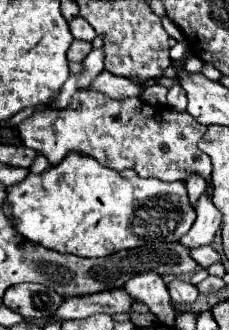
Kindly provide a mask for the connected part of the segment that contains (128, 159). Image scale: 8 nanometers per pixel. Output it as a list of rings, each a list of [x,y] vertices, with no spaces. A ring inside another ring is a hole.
[[[94,88],[78,90],[68,108],[36,110],[18,124],[18,132],[22,142],[44,154],[50,164],[58,164],[68,152],[80,152],[118,172],[132,168],[138,176],[154,176],[164,182],[186,182],[192,174],[198,174],[210,182],[210,158],[198,148],[206,126],[200,126],[188,112],[168,110],[162,104],[152,106],[140,98],[112,100]]]

